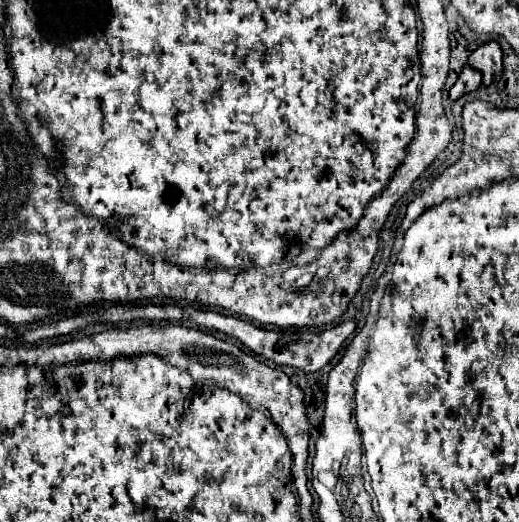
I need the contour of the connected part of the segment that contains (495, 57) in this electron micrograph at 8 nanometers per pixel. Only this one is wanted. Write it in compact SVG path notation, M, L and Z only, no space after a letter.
M487 42L479 46L469 56L469 66L479 70L483 74L483 86L489 86L503 74L503 62L501 62L501 48L497 42Z

